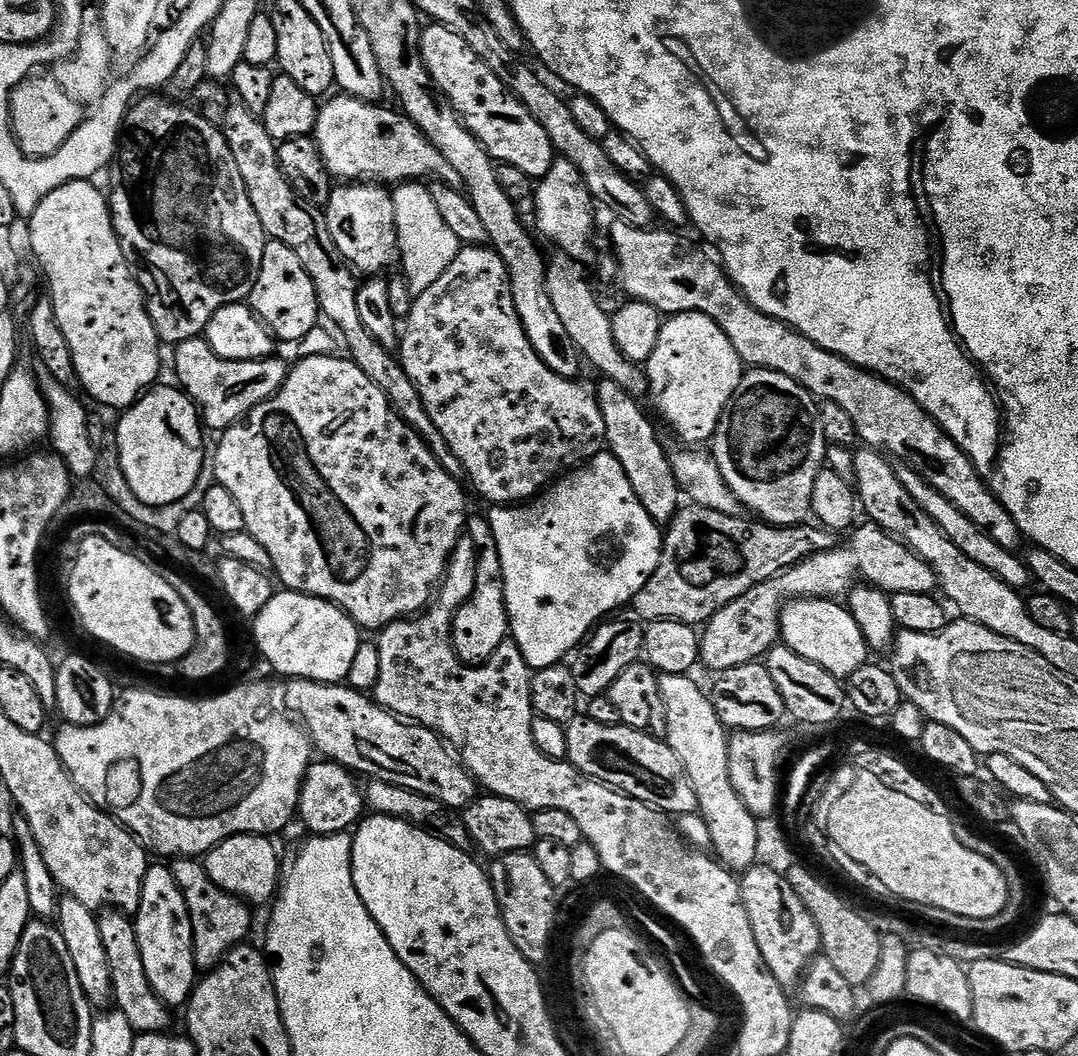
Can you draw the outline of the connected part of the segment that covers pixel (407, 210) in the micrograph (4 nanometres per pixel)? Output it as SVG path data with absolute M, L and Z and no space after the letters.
M404 182L392 192L392 201L394 202L394 214L396 215L396 243L398 245L398 260L404 268L402 275L408 279L408 285L413 293L419 294L442 274L454 262L454 258L462 247L460 240L454 238L450 231L450 226L438 214L438 209L434 206L434 198L430 198L427 187L420 182Z

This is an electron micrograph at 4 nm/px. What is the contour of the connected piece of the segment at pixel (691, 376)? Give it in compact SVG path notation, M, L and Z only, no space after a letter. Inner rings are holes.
M680 312L676 316L669 316L660 325L658 346L654 346L654 354L646 361L646 375L648 378L648 392L656 403L658 411L664 415L664 420L676 431L676 436L688 446L704 446L716 433L718 422L734 394L738 390L738 382L742 382L746 366L738 358L738 350L730 346L730 338L710 318L701 312Z

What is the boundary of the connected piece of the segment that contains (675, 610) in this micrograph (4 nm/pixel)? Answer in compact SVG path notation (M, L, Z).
M693 503L683 505L665 529L658 568L633 601L635 617L645 623L656 620L676 620L693 626L707 623L722 606L754 585L771 580L816 552L836 549L842 543L841 533L811 524L782 528L746 516L721 514Z

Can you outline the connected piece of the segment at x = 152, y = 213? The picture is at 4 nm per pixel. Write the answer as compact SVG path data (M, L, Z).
M150 94L135 101L129 107L120 129L120 139L110 165L112 172L112 192L110 191L110 207L112 224L116 228L116 237L122 246L122 254L126 262L136 274L136 281L146 297L148 313L154 322L157 334L165 345L175 346L187 340L197 339L204 328L222 310L222 306L230 306L247 301L254 290L254 282L258 282L258 270L262 266L262 254L266 237L262 222L258 222L258 214L254 214L254 206L250 202L250 194L246 190L246 182L242 182L242 174L238 170L238 162L234 162L234 154L230 154L230 146L226 142L223 131L219 127L206 122L199 111L192 112L180 102L173 102L163 95Z

